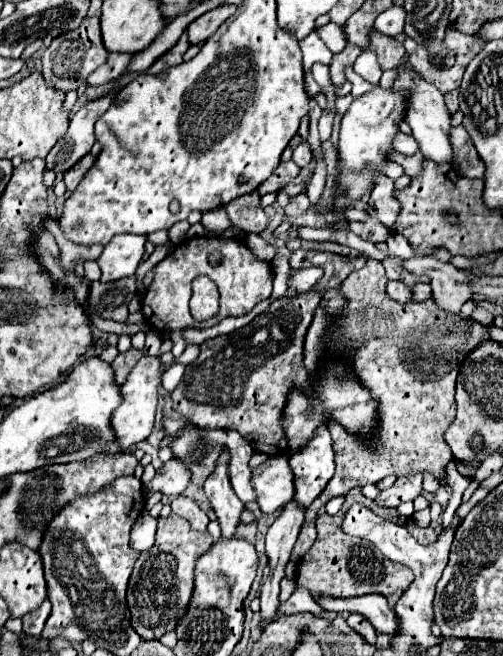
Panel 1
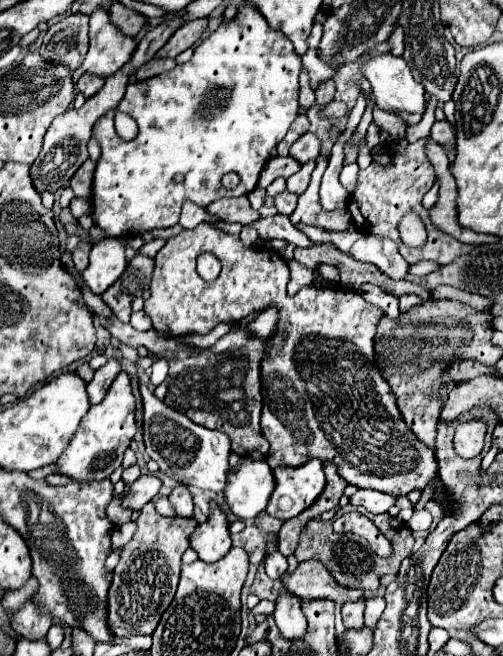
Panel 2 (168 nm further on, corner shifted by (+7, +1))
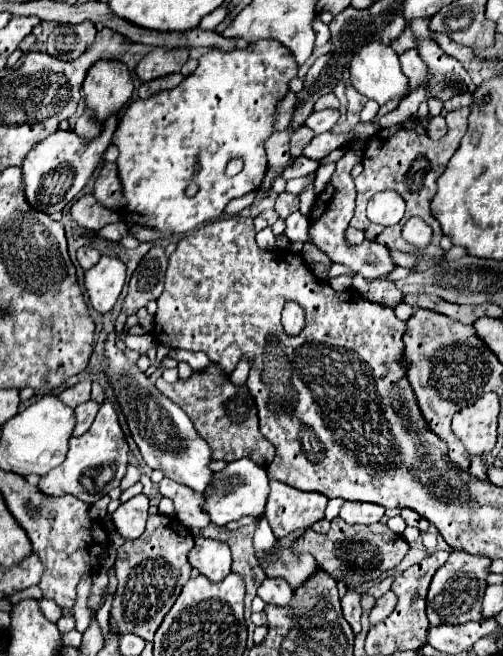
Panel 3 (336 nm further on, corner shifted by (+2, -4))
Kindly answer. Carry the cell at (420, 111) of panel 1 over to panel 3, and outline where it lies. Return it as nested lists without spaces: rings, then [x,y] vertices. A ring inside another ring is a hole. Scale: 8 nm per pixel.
[[[380,42],[360,48],[350,62],[350,80],[354,88],[366,98],[384,106],[390,100],[404,100],[410,92],[408,78],[402,74],[398,54]],[[396,72],[396,74],[386,74]]]

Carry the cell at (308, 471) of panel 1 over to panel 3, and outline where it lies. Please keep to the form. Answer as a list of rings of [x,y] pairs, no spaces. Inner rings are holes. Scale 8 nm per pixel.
[[[270,482],[270,496],[268,496],[264,518],[270,522],[270,528],[276,534],[276,538],[282,538],[294,530],[306,530],[318,520],[322,520],[326,504],[328,504],[328,498],[324,494],[304,492],[282,482]]]

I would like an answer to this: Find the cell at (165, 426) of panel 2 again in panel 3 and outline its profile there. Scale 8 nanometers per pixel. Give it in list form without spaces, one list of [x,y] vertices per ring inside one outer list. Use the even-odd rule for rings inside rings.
[[[114,334],[108,336],[104,356],[108,360],[104,370],[110,378],[114,398],[118,400],[122,412],[126,414],[130,434],[132,434],[134,442],[138,444],[146,464],[152,470],[160,470],[160,472],[164,472],[164,476],[168,476],[180,484],[186,484],[196,492],[206,492],[206,488],[210,486],[212,476],[214,476],[214,472],[210,470],[212,448],[196,432],[196,428],[194,428],[192,420],[186,416],[186,412],[178,404],[174,404],[172,400],[162,396],[134,362],[126,360],[124,352],[114,346]]]

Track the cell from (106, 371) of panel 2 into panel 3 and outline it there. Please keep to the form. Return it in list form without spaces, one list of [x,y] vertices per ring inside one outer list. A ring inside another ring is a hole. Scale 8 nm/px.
[[[88,400],[88,402],[80,404],[80,406],[76,406],[74,436],[80,436],[80,434],[84,434],[90,428],[90,424],[94,422],[94,416],[96,416],[98,408],[100,408],[100,404],[96,400]]]

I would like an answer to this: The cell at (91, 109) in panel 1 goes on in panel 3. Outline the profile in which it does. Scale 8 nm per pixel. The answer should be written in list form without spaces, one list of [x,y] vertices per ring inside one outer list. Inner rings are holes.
[[[110,114],[102,124],[100,136],[96,136],[94,140],[78,136],[74,130],[58,130],[44,142],[40,142],[40,146],[32,148],[32,154],[28,154],[28,158],[22,164],[22,172],[24,172],[24,196],[28,196],[28,202],[36,210],[54,214],[76,198],[76,194],[86,186],[88,178],[100,164],[102,154],[108,148],[114,130],[118,126],[118,118],[120,114]]]

